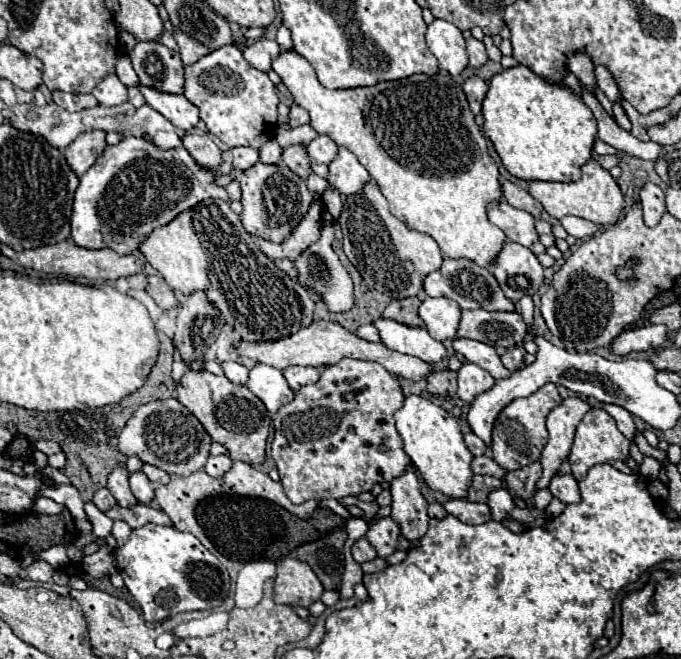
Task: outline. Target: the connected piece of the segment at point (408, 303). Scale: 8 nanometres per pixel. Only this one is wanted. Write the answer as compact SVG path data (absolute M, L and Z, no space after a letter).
M406 297L406 299L394 299L388 303L388 307L384 309L382 317L386 319L394 319L400 323L406 323L410 327L424 327L420 315L418 315L418 307L420 307L420 299L418 297Z

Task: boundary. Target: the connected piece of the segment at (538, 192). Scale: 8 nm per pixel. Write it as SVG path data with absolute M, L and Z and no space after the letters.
M590 159L582 167L582 177L574 183L552 183L552 181L530 181L530 195L542 203L542 207L556 219L562 219L566 215L584 217L598 225L612 225L618 221L618 215L624 207L624 197L618 187L618 183L612 179L612 175L602 169L594 159Z

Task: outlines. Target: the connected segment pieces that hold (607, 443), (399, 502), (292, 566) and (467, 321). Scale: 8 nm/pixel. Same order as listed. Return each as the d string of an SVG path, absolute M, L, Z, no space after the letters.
M594 407L590 413L584 415L584 419L580 421L578 429L576 429L576 437L574 437L574 445L570 451L570 463L572 463L572 475L580 481L590 467L598 465L598 463L610 463L610 461L624 461L628 457L630 451L630 441L618 431L614 419L602 409L602 407Z
M408 467L398 479L390 483L392 493L392 519L400 525L400 533L408 541L422 539L428 531L426 499L420 491L420 481L412 467Z
M282 557L276 563L276 581L274 581L274 601L286 605L310 607L324 593L322 583L308 563L302 563L294 557Z
M462 311L456 337L476 339L486 345L514 347L528 335L528 325L518 311Z

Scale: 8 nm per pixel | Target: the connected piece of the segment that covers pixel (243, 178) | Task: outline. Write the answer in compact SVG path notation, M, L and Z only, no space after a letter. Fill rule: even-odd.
M258 161L254 167L242 171L238 177L242 187L242 225L250 235L260 235L268 241L280 243L284 237L298 225L298 221L308 213L308 207L312 203L312 193L306 187L306 181L284 163L278 165L266 165Z

